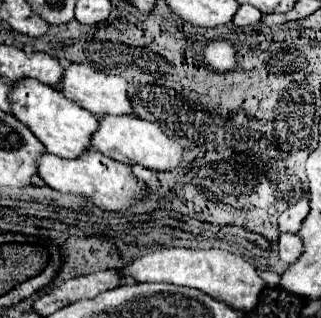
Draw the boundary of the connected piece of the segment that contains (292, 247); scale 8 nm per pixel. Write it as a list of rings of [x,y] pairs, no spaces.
[[[280,234],[278,238],[278,256],[286,264],[292,264],[302,254],[302,240],[298,234]]]

